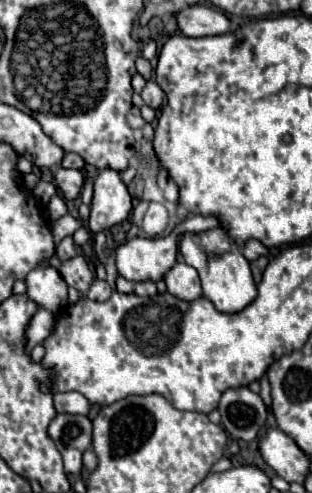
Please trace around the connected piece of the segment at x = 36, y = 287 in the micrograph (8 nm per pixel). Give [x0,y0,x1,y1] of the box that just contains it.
[25,266,67,314]

